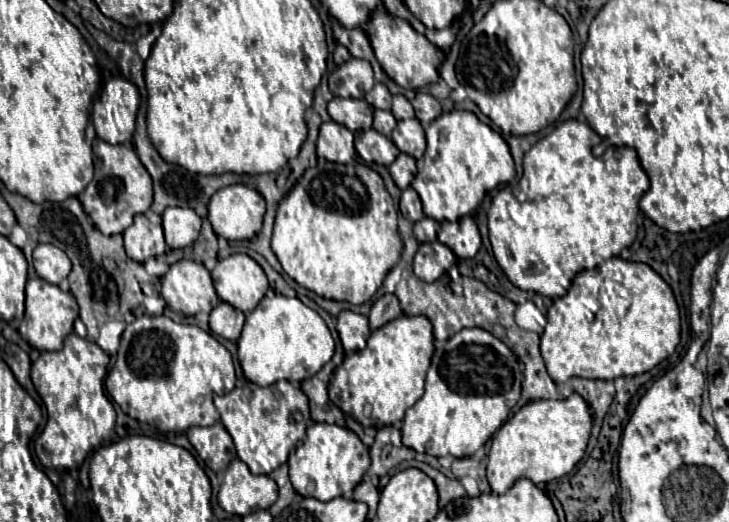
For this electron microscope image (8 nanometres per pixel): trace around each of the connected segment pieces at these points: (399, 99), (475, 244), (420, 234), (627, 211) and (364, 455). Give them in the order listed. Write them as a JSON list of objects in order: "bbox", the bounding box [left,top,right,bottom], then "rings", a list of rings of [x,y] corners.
[{"bbox":[392,94,414,120],"rings":[[[398,94],[392,100],[392,114],[396,120],[408,120],[408,118],[414,118],[414,108],[404,96]]]},{"bbox":[437,216,482,258],"rings":[[[470,216],[462,218],[460,222],[442,222],[437,238],[450,250],[454,250],[458,258],[474,258],[482,244],[480,232]]]},{"bbox":[414,218,438,242],"rings":[[[422,218],[414,224],[414,236],[418,242],[434,242],[436,230],[438,230],[438,222],[432,218]]]},{"bbox":[488,120,648,296],"rings":[[[568,120],[552,134],[536,142],[524,156],[524,176],[516,186],[502,188],[488,210],[488,230],[494,250],[494,258],[508,280],[522,288],[542,296],[564,296],[572,284],[572,278],[588,268],[596,268],[600,262],[618,256],[622,248],[630,246],[636,238],[638,202],[648,190],[648,176],[638,160],[636,150],[628,146],[608,148],[606,154],[596,158],[592,148],[602,138],[586,124]]]},{"bbox":[288,424,370,502],"rings":[[[312,424],[306,430],[306,438],[288,458],[288,466],[290,482],[300,496],[312,496],[320,502],[328,502],[338,496],[352,498],[354,486],[362,480],[370,466],[370,456],[368,448],[352,430],[336,424]]]}]

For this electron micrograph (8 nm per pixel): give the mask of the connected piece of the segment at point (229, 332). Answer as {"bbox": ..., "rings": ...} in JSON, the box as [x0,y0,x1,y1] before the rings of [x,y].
{"bbox":[210,302,244,342],"rings":[[[222,302],[210,312],[210,330],[226,340],[236,342],[240,338],[242,326],[244,326],[244,314],[232,308],[230,304]]]}

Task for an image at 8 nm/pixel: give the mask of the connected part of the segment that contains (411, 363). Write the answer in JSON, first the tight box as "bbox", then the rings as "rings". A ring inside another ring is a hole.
{"bbox":[329,316,434,428],"rings":[[[400,316],[372,332],[368,346],[348,354],[329,383],[329,398],[362,426],[382,428],[396,424],[424,394],[426,372],[434,352],[432,324],[422,316]]]}

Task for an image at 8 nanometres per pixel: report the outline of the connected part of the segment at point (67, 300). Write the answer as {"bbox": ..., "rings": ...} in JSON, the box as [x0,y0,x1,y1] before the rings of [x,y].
{"bbox":[18,278,78,350],"rings":[[[42,278],[28,280],[25,286],[24,319],[18,332],[36,350],[60,350],[64,338],[72,330],[76,316],[78,316],[78,304],[70,292],[62,292],[58,286],[48,284]]]}

